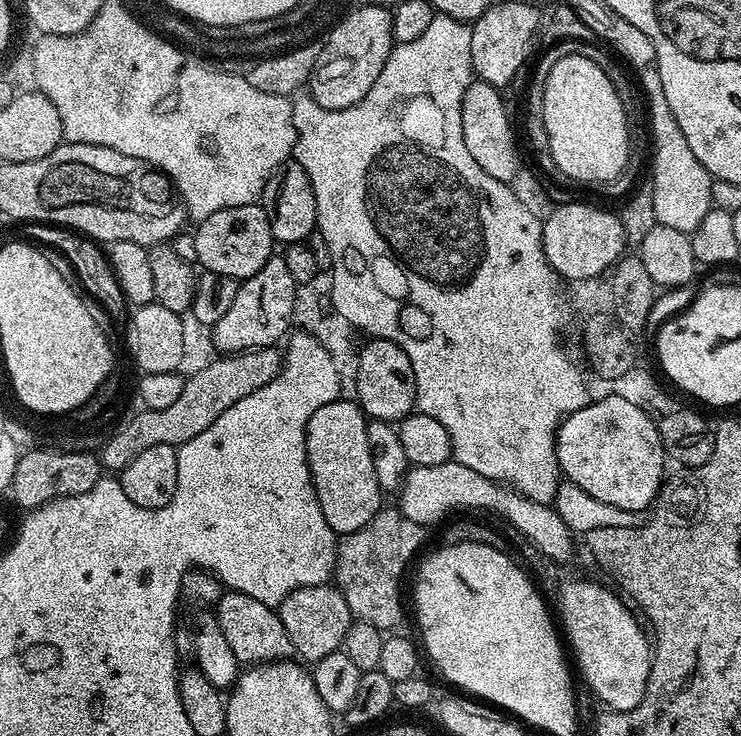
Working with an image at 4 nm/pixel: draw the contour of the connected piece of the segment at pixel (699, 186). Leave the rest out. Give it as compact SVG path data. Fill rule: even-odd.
M649 66L639 73L640 84L648 95L648 104L652 107L652 177L654 214L656 223L671 226L673 230L682 230L691 234L706 218L706 214L714 207L712 187L714 177L708 173L694 158L694 150L686 142L686 134L682 134L682 126L678 126L678 118L672 116L670 106L666 102L666 94L662 94L662 82L655 67Z

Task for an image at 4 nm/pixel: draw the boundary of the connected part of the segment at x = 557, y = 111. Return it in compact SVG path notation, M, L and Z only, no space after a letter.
M570 54L554 62L544 87L544 125L555 171L584 184L604 184L623 174L628 164L628 116L612 84L615 84L613 77L588 56Z

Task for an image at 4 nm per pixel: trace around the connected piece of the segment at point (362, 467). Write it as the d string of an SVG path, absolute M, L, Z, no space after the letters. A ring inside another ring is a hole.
M339 399L322 406L322 410L314 410L306 426L306 458L312 485L318 494L318 506L322 506L322 515L338 534L362 530L362 526L366 526L366 522L370 522L370 518L374 518L374 514L378 514L382 507L382 489L378 474L374 474L374 458L370 454L370 442L366 438L368 422L369 417L365 416L356 400Z

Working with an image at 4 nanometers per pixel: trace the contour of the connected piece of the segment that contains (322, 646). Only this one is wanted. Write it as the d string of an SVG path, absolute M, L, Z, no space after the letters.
M331 583L294 590L278 605L278 611L293 653L304 662L315 662L318 658L326 658L326 654L341 651L346 630L350 630L354 619L350 606L346 606L346 598Z

